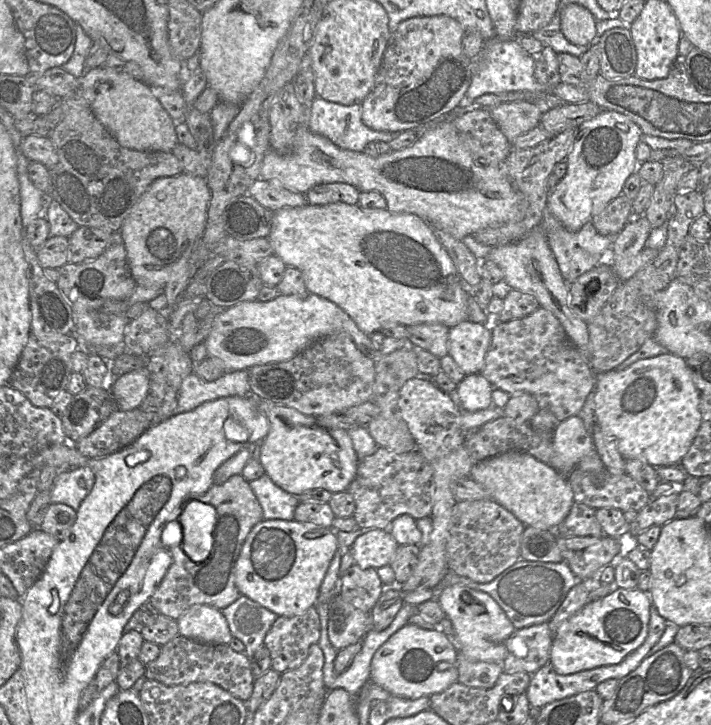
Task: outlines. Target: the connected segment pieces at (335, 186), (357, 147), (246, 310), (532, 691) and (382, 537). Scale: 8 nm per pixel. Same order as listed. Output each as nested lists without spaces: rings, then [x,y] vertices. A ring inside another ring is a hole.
[[[347,183],[319,184],[309,189],[305,198],[311,205],[326,205],[336,202],[355,205],[358,203],[360,191]]]
[[[315,96],[310,106],[309,128],[312,132],[328,138],[341,149],[364,152],[370,142],[389,143],[403,132],[377,131],[367,127],[362,121],[362,104],[342,105]]]
[[[278,294],[269,301],[249,300],[226,308],[214,321],[204,343],[208,356],[222,360],[226,371],[254,365],[287,361],[317,340],[347,333],[366,356],[374,357],[369,336],[337,305],[316,294],[305,297]]]
[[[651,605],[650,609],[650,621],[648,628],[648,635],[642,645],[629,654],[623,661],[616,665],[602,666],[591,670],[581,671],[571,675],[559,675],[555,672],[550,662],[541,667],[533,675],[531,675],[531,681],[528,689],[526,690],[526,696],[528,702],[532,708],[543,708],[544,706],[562,700],[579,693],[594,690],[599,684],[609,679],[621,680],[629,673],[634,671],[641,662],[647,657],[651,648],[660,640],[665,629],[667,622],[657,612],[656,608]]]
[[[372,528],[359,535],[349,550],[362,569],[378,569],[390,565],[398,546],[389,530]]]

